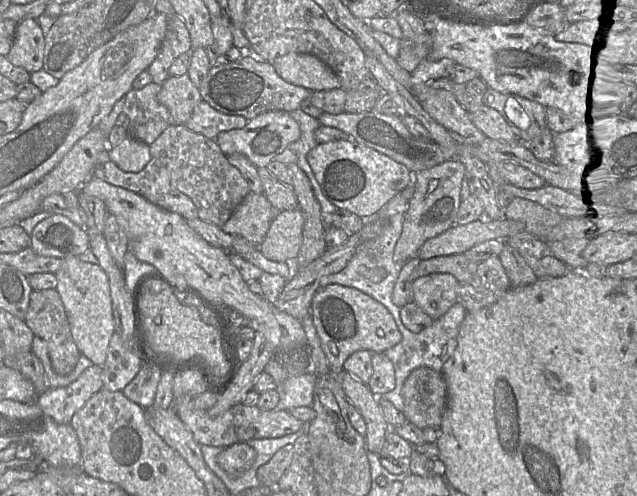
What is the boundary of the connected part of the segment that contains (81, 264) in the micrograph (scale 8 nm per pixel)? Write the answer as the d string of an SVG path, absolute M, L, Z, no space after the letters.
M76 256L62 259L55 273L56 290L64 305L73 340L81 354L93 364L103 366L112 334L115 332L112 300L106 273L98 264L81 261Z

